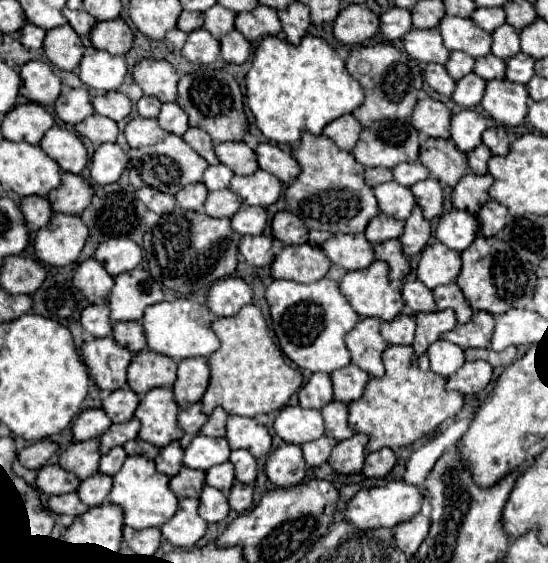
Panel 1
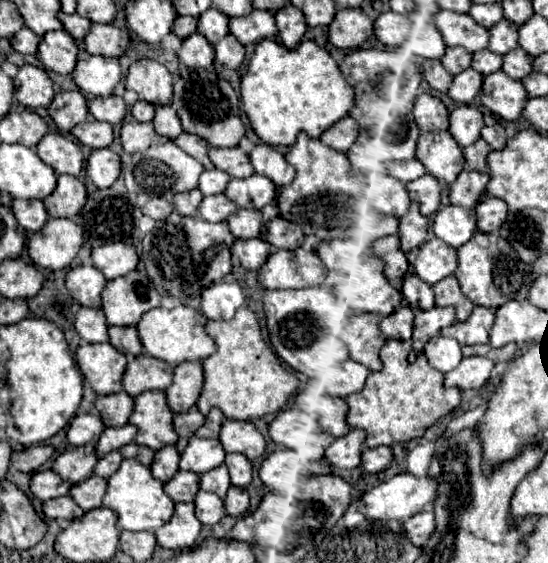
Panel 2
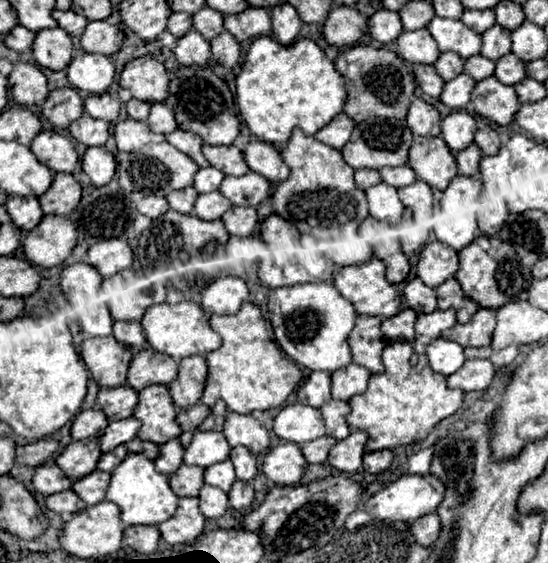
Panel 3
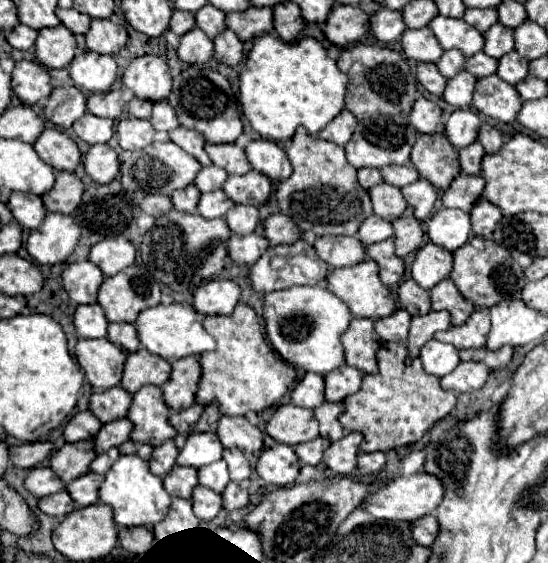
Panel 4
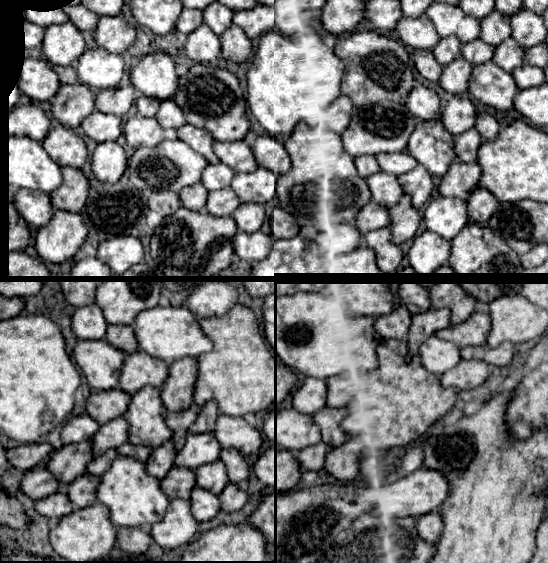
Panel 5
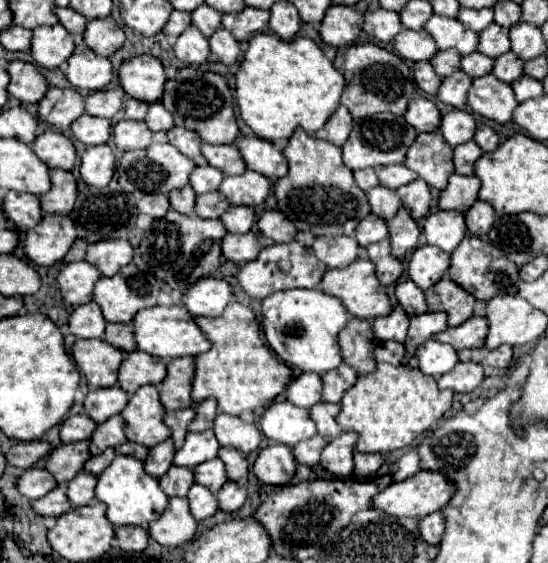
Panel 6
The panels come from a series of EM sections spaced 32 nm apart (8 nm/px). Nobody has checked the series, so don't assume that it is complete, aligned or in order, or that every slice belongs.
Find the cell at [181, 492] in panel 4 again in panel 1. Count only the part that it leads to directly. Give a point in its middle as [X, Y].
[189, 483]

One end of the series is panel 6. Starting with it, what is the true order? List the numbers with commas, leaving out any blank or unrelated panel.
6, 5, 4, 3, 2, 1

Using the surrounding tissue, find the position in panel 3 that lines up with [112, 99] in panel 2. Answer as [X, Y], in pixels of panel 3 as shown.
[108, 97]

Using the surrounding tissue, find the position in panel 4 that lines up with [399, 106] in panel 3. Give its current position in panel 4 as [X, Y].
[404, 104]

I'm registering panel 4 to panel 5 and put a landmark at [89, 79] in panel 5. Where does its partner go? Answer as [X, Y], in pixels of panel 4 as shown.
[80, 81]

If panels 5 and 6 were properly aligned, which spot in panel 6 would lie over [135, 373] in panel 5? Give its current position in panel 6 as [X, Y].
[135, 372]

